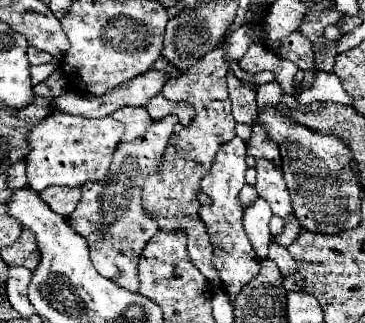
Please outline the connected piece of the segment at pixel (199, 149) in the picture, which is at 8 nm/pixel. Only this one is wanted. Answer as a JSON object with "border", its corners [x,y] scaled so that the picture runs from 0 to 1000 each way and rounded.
{"border":[[[652,84],[625,102],[614,133],[581,164],[564,164],[526,214],[504,220],[493,238],[466,245],[444,269],[444,294],[460,313],[504,313],[532,331],[532,368],[499,393],[493,412],[477,412],[460,437],[460,455],[449,461],[444,511],[427,536],[411,536],[389,573],[389,635],[411,672],[433,678],[438,715],[504,715],[515,734],[515,796],[521,808],[548,833],[548,845],[564,858],[564,870],[592,895],[597,889],[597,845],[581,827],[581,752],[564,728],[559,690],[542,672],[548,628],[537,616],[537,598],[548,585],[553,548],[581,517],[586,480],[597,455],[619,437],[630,437],[641,412],[641,362],[630,344],[630,307],[625,307],[625,269],[619,269],[619,232],[630,220],[630,195],[658,183],[679,139],[690,127],[712,127],[712,84]]]}

